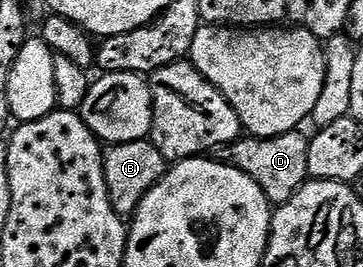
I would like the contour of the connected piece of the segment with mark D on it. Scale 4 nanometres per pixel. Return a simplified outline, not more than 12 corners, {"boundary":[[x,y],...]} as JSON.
{"boundary":[[307,133],[243,135],[217,159],[248,174],[271,205],[308,180]]}

